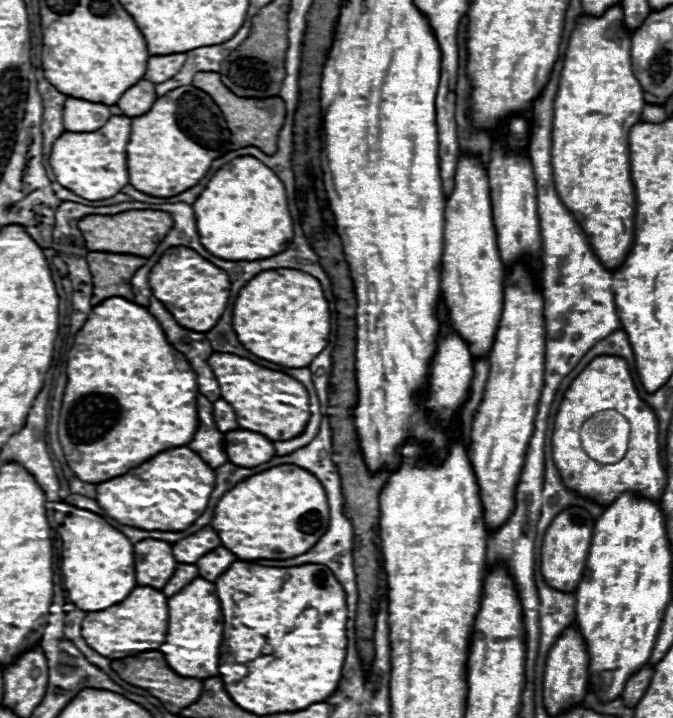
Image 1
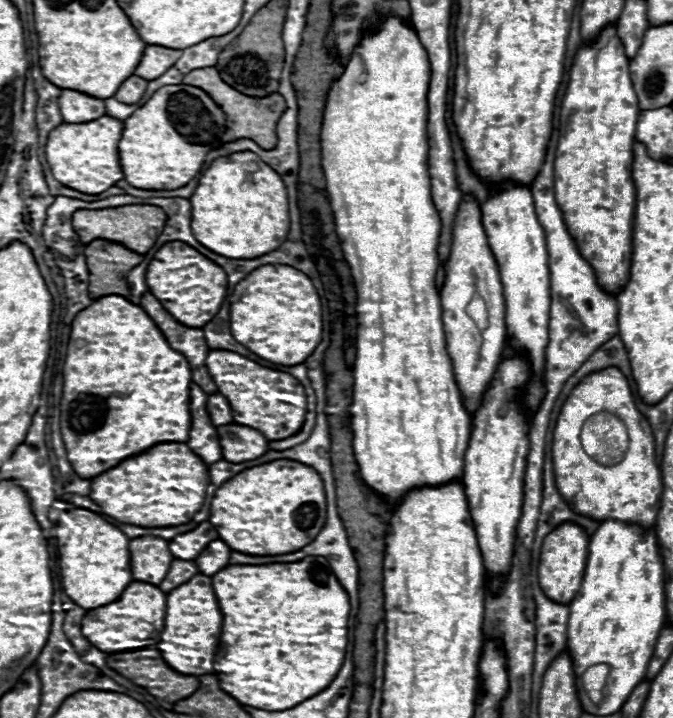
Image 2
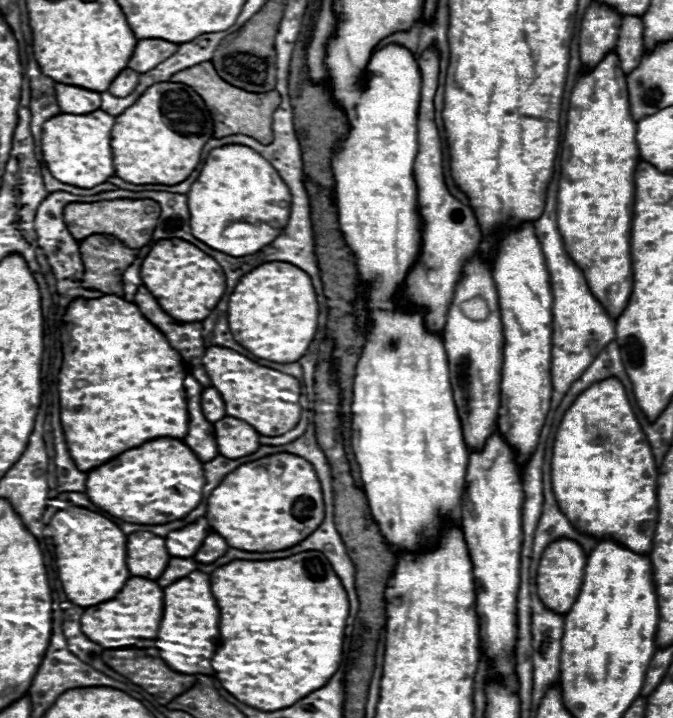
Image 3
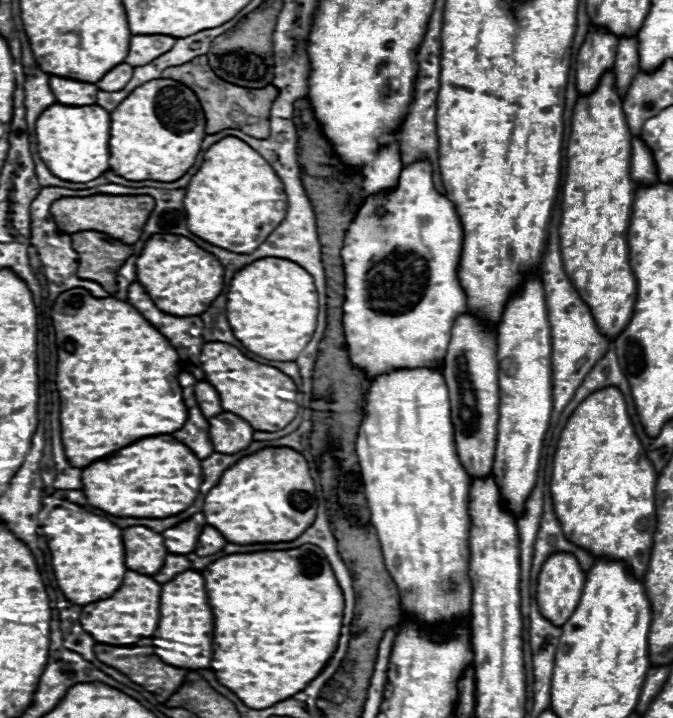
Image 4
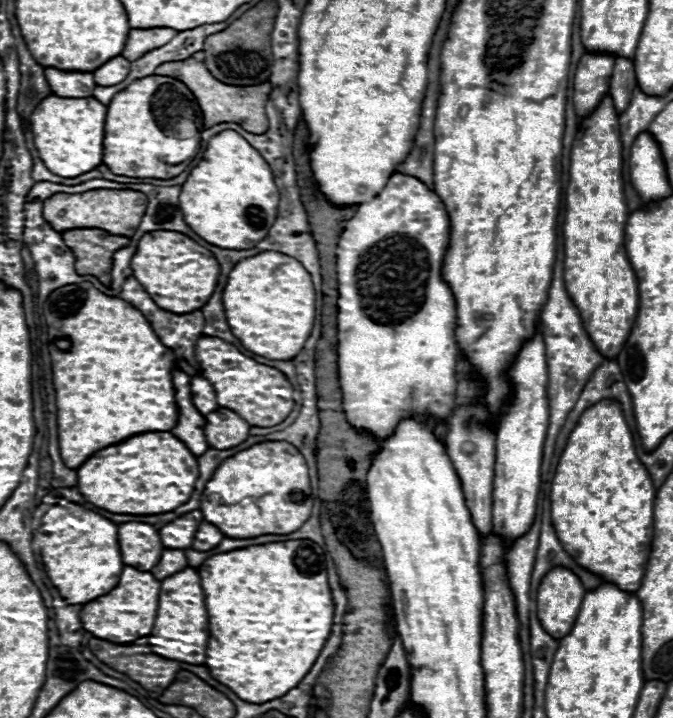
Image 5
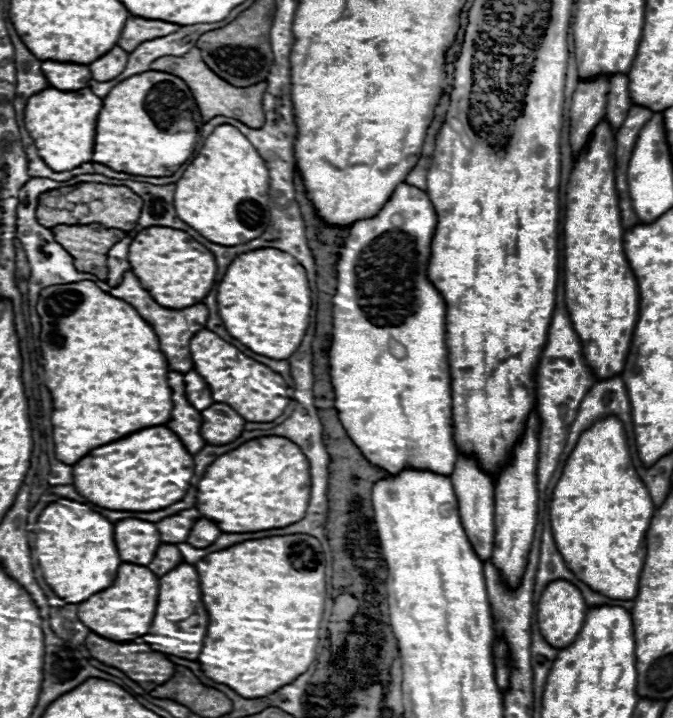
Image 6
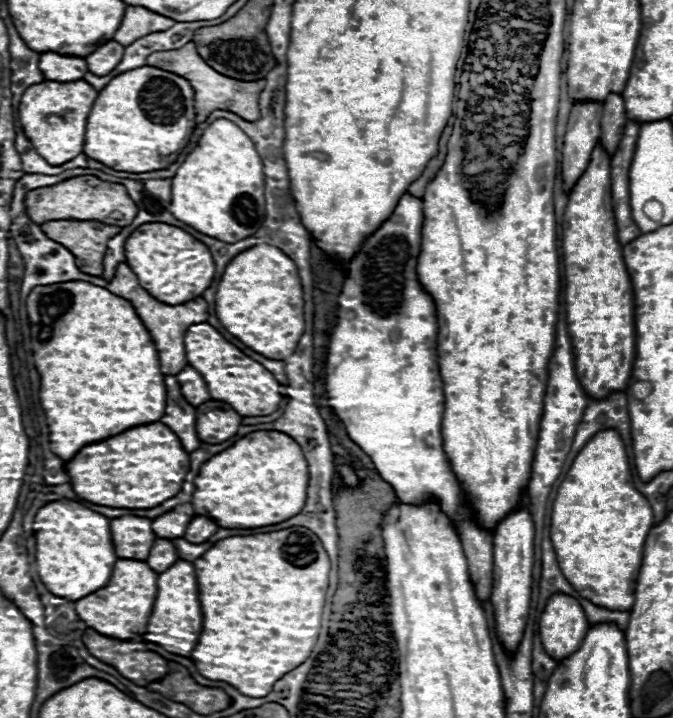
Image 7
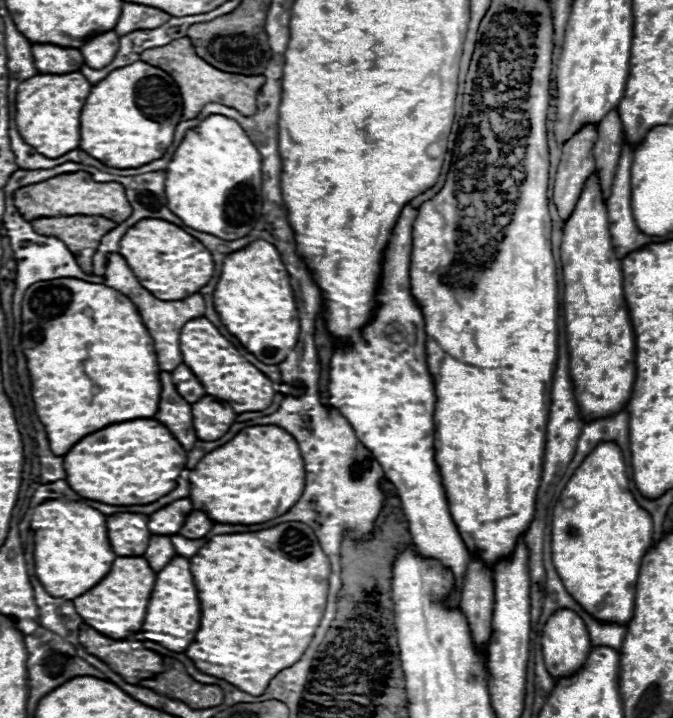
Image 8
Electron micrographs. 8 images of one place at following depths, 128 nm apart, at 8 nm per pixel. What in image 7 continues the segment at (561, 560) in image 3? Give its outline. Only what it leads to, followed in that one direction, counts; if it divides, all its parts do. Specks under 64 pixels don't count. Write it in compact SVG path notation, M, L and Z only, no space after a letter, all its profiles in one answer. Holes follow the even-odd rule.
M562 592L550 596L540 616L540 638L554 660L562 660L576 652L588 628L588 618L576 598Z

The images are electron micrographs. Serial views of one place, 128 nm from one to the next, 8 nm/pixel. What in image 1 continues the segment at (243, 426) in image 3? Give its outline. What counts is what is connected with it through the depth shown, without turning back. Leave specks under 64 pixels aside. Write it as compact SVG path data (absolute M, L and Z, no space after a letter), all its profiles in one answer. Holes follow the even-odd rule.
M232 430L226 432L226 456L228 462L234 466L260 466L276 456L274 444L266 440L266 436L258 436L256 432L246 432L246 430Z

